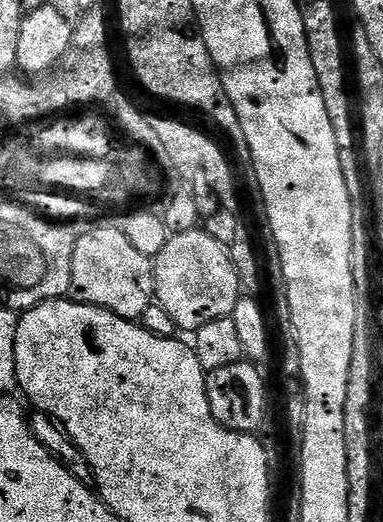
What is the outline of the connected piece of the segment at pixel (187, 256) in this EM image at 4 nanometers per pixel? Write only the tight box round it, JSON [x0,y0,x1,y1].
[154,227,241,331]

